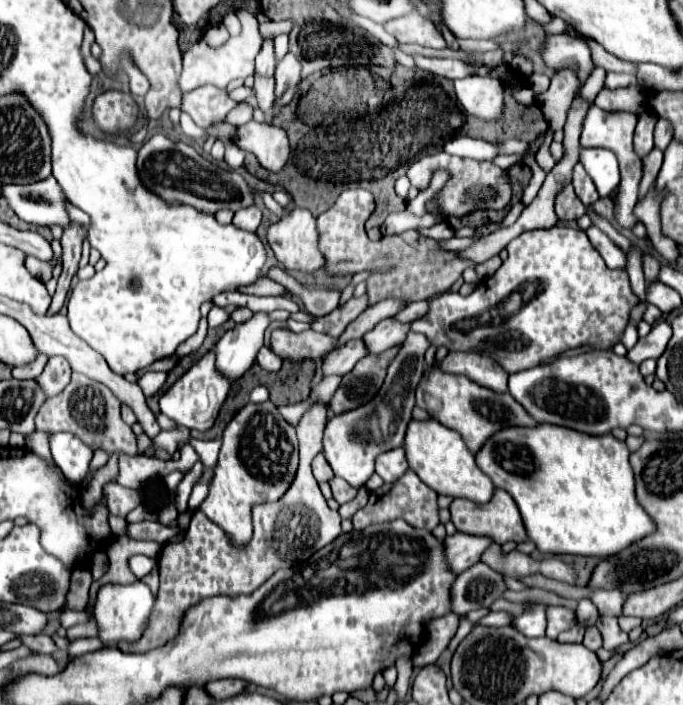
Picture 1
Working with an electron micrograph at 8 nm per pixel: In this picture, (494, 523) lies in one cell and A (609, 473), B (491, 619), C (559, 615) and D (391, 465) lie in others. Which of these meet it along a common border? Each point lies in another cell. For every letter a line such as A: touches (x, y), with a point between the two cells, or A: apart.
A: touches (518, 508)
B: apart
C: apart
D: apart

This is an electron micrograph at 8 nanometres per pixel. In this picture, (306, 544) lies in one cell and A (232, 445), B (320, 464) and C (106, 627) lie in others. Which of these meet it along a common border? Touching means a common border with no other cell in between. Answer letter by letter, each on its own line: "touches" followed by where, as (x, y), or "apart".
A: touches (256, 505)
B: touches (311, 468)
C: touches (147, 625)

